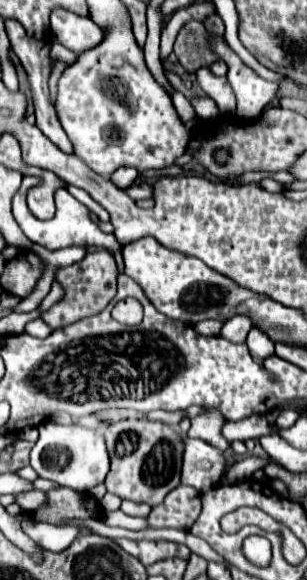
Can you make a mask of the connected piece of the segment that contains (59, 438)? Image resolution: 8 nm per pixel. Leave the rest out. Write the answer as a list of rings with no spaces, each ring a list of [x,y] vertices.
[[[43,422],[39,426],[39,440],[31,450],[31,466],[39,478],[49,478],[61,486],[87,492],[89,488],[101,484],[109,472],[105,438],[97,430],[89,430],[79,424],[63,426],[55,422]]]

